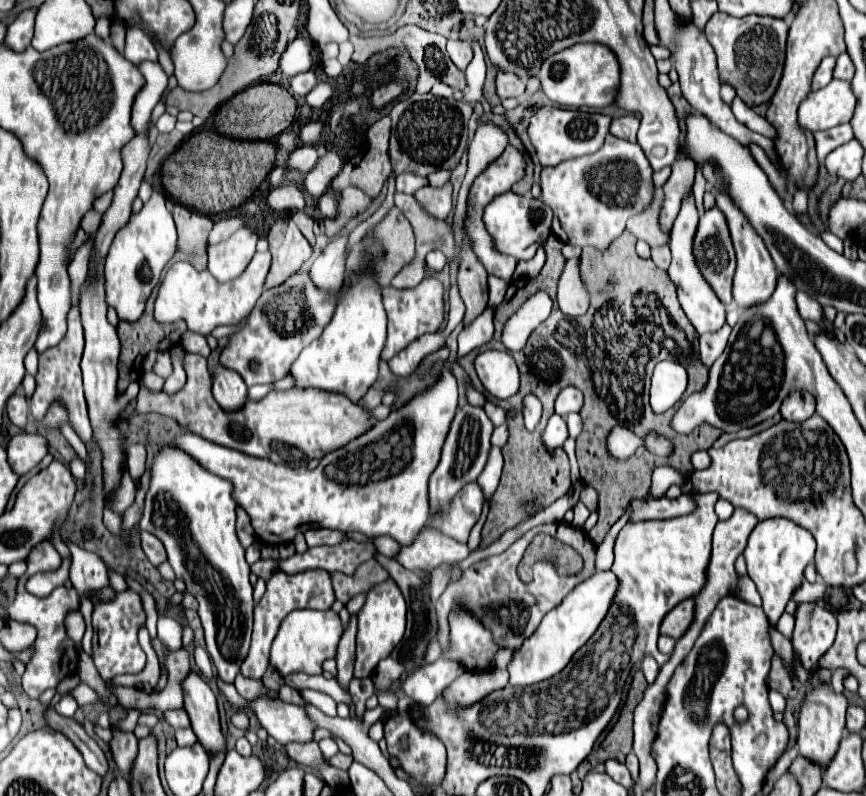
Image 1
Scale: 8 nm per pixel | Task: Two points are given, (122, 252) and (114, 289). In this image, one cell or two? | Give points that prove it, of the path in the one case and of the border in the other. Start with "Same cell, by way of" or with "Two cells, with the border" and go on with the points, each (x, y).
Same cell, by way of (118, 271)

